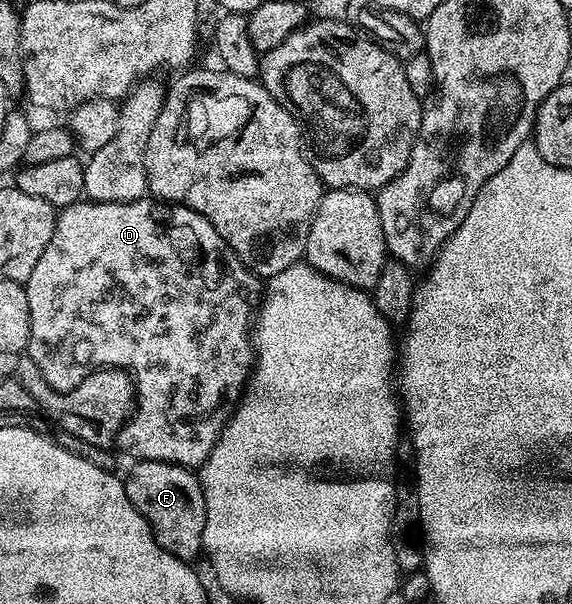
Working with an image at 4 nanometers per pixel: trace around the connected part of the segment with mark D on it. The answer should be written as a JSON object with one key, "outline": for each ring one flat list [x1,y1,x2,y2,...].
{"outline":[[144,196,136,202,80,200,58,211,53,236,49,244,45,244,41,260,37,260,37,265,33,267,33,272,29,272,29,280,25,283,31,321,25,354,33,360,33,364,37,364,37,368,41,368,41,376,45,376,45,380,54,390,77,388,77,384,81,384,81,380,88,378,94,370,122,368,130,372,135,379,137,409,133,417,119,429,118,453,128,454,131,460,157,460,199,468,213,452,223,427,231,421,235,407,239,405,240,397,250,379,253,369,253,342,249,337,249,327,253,322,253,311,261,298,261,282,257,275,227,248,227,242,219,235,211,219,190,205,162,206,161,203,150,202,149,199,150,197]]}

